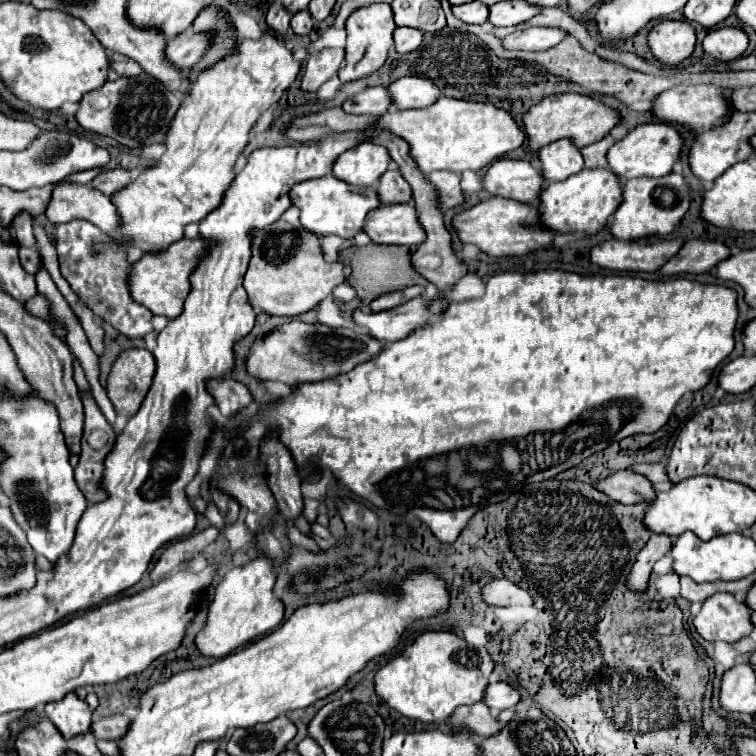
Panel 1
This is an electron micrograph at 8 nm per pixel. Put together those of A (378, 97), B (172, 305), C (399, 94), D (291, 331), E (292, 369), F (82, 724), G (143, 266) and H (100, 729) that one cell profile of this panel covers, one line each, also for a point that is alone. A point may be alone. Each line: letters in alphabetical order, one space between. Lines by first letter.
A
B G
C
D E
F
H

